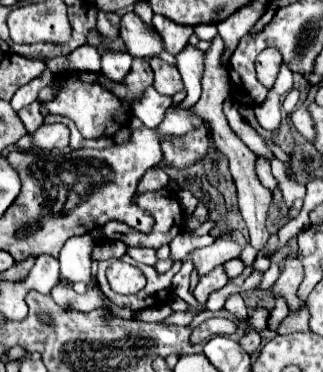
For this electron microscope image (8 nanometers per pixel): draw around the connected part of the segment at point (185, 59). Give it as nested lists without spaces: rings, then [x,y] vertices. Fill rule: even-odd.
[[[186,46],[178,56],[178,72],[182,76],[182,82],[186,86],[186,100],[180,103],[181,108],[190,108],[200,98],[200,76],[202,76],[202,56],[196,56],[194,46]]]

